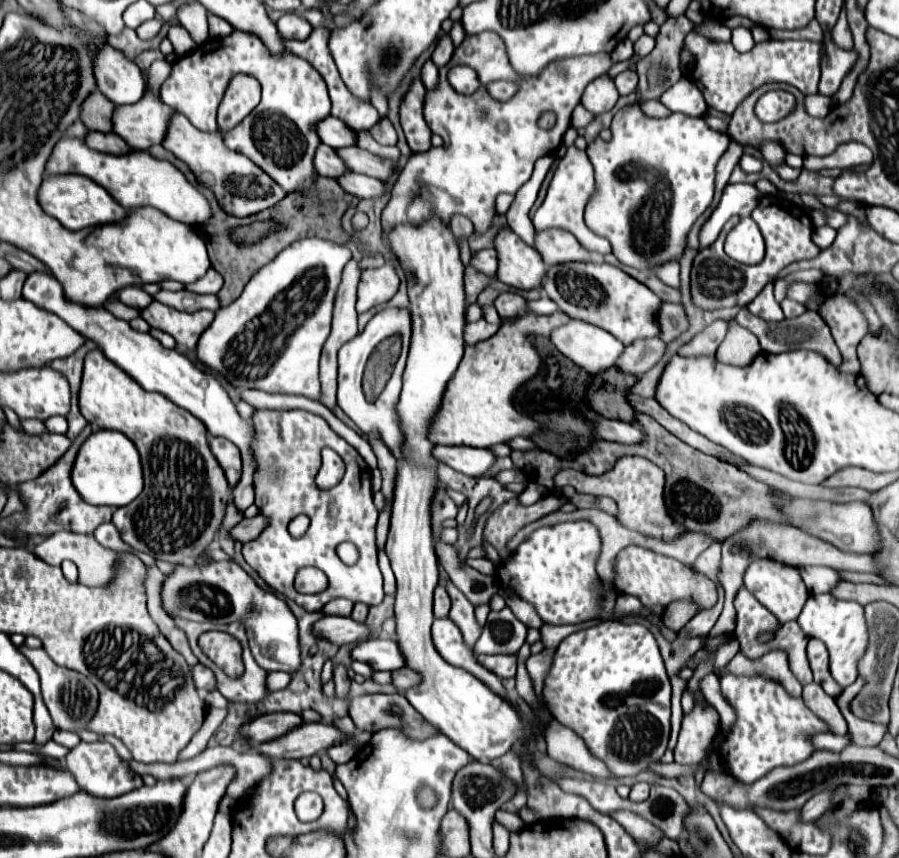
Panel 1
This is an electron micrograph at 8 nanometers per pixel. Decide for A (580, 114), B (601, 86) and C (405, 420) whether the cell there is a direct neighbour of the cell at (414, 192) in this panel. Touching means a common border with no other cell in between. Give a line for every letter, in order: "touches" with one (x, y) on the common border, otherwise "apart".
A: touches (571, 114)
B: touches (588, 84)
C: touches (421, 223)

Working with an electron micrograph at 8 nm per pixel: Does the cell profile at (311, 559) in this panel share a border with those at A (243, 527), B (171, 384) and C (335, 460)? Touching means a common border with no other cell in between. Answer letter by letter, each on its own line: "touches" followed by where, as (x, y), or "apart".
A: touches (262, 530)
B: touches (256, 461)
C: touches (321, 465)

